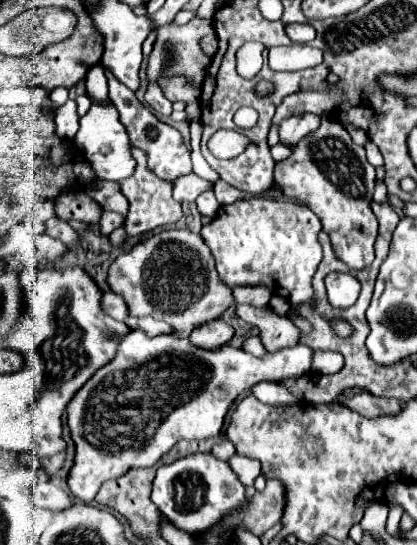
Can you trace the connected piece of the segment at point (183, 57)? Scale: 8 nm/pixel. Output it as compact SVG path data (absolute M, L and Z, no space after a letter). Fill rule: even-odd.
M195 18L185 26L177 26L177 24L161 26L157 30L157 40L153 44L153 54L151 54L149 64L147 64L147 74L153 76L155 82L157 82L157 76L185 74L185 76L191 76L197 86L201 86L203 80L205 80L205 74L207 74L207 68L211 64L211 58L207 58L203 54L203 50L199 46L199 40L209 32L213 32L213 22L211 20L201 20L201 18ZM169 46L171 46L171 58L169 58Z

